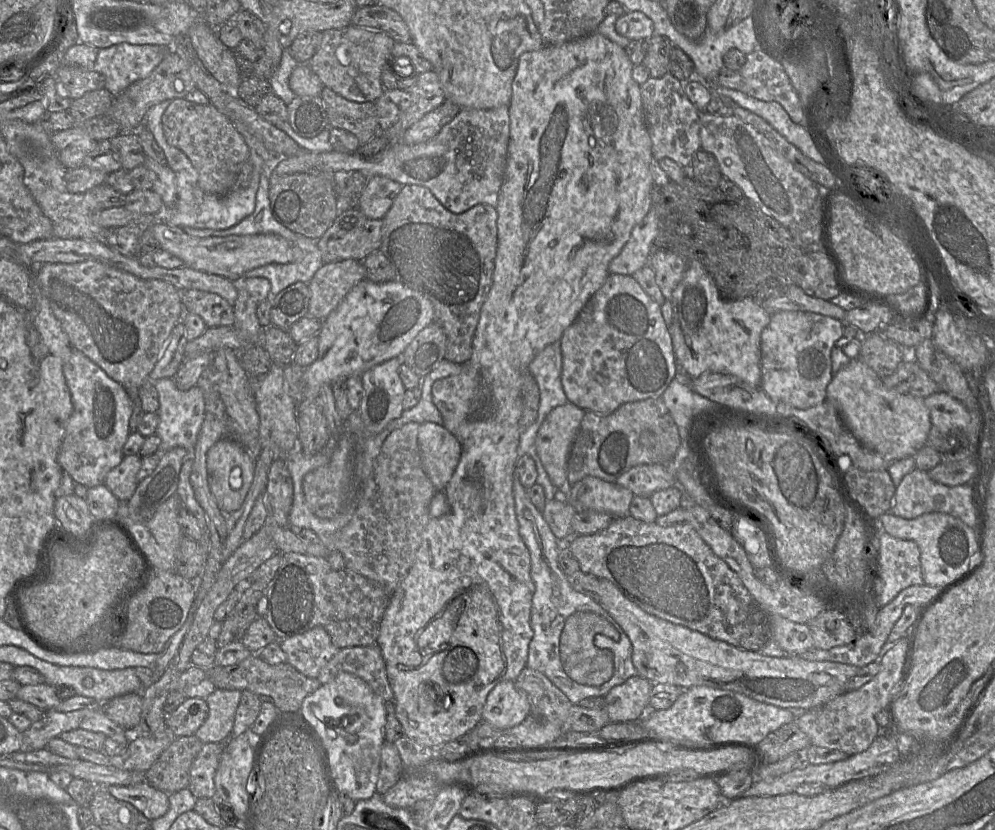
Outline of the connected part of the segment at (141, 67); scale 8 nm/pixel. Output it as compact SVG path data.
M120 43L98 51L94 71L104 76L105 88L119 96L130 84L150 75L163 60L168 47Z

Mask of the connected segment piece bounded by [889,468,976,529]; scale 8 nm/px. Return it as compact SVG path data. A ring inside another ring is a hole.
M915 468L903 477L896 487L889 513L904 519L913 519L929 512L949 514L974 529L976 514L972 503L972 484L958 486L940 484L932 480L926 471Z

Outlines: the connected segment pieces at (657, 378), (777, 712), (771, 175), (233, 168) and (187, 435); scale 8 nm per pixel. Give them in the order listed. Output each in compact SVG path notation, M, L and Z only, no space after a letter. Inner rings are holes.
M609 274L605 283L588 300L574 322L566 328L561 339L562 371L561 383L568 401L585 411L593 411L600 414L610 414L622 404L645 400L651 397L662 397L670 382L680 368L678 367L673 350L670 327L666 325L661 312L661 305L654 301L631 275Z
M693 686L683 689L682 694L673 705L666 710L648 712L639 720L648 735L642 736L655 741L667 741L677 747L683 745L706 745L711 743L733 743L748 747L758 744L769 733L779 729L784 724L795 720L795 716L786 708L779 708L771 704L751 699L743 694L730 690L723 690L709 686Z
M700 112L700 133L699 135L700 135L700 140L701 140L701 149L711 153L716 158L719 164L722 176L727 177L728 179L733 181L735 184L737 184L743 191L745 197L753 200L765 214L773 217L778 222L780 222L783 226L788 228L788 226L793 221L799 221L803 217L803 215L806 213L806 211L809 210L813 206L815 200L818 197L820 197L820 191L822 190L820 186L818 186L811 179L809 179L799 170L797 170L794 167L794 165L790 161L788 161L785 157L783 157L780 153L777 153L770 146L766 145L763 141L763 136L752 125L744 122L742 119L735 116L734 114L732 115L712 115L711 113L708 113L708 112Z
M177 98L163 113L162 126L169 145L181 150L190 160L199 174L199 186L203 192L223 197L228 194L244 165L250 158L250 149L233 123L212 104L196 104L185 98Z
M162 378L153 381L159 395L159 423L155 435L161 439L159 455L175 448L182 447L192 453L205 418L205 400L202 390L197 385L189 390L179 390L173 378Z

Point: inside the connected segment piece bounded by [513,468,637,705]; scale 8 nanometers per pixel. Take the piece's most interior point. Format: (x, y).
(577, 645)

